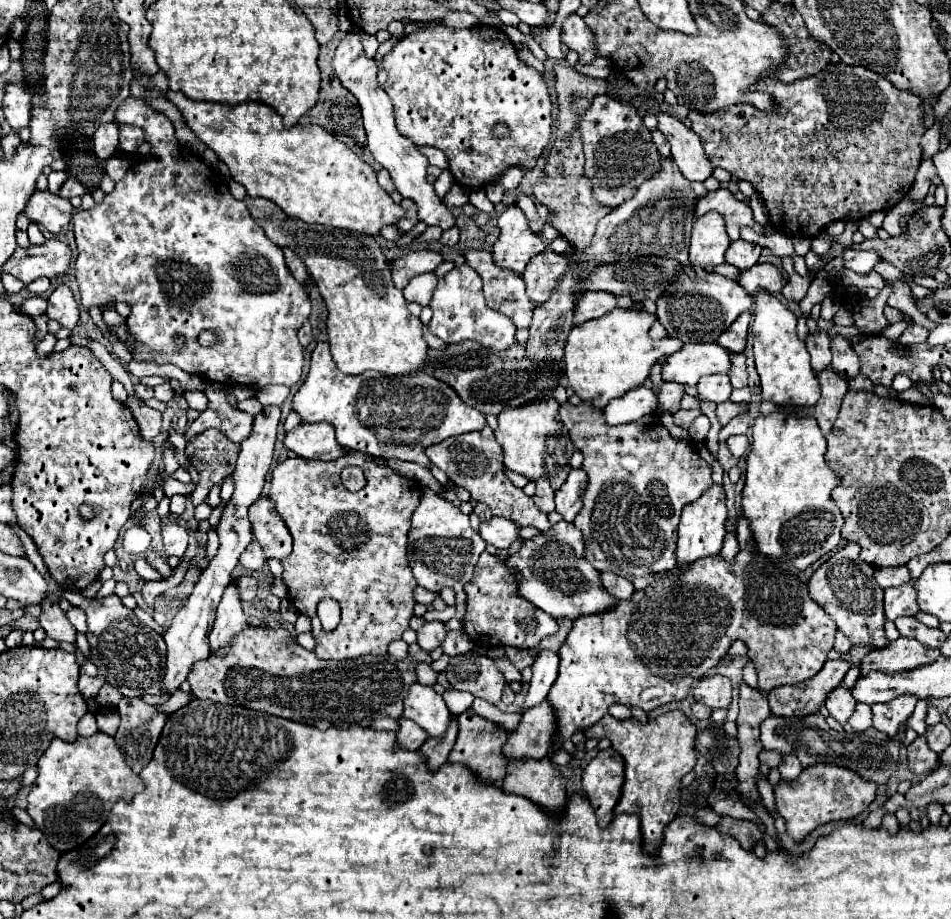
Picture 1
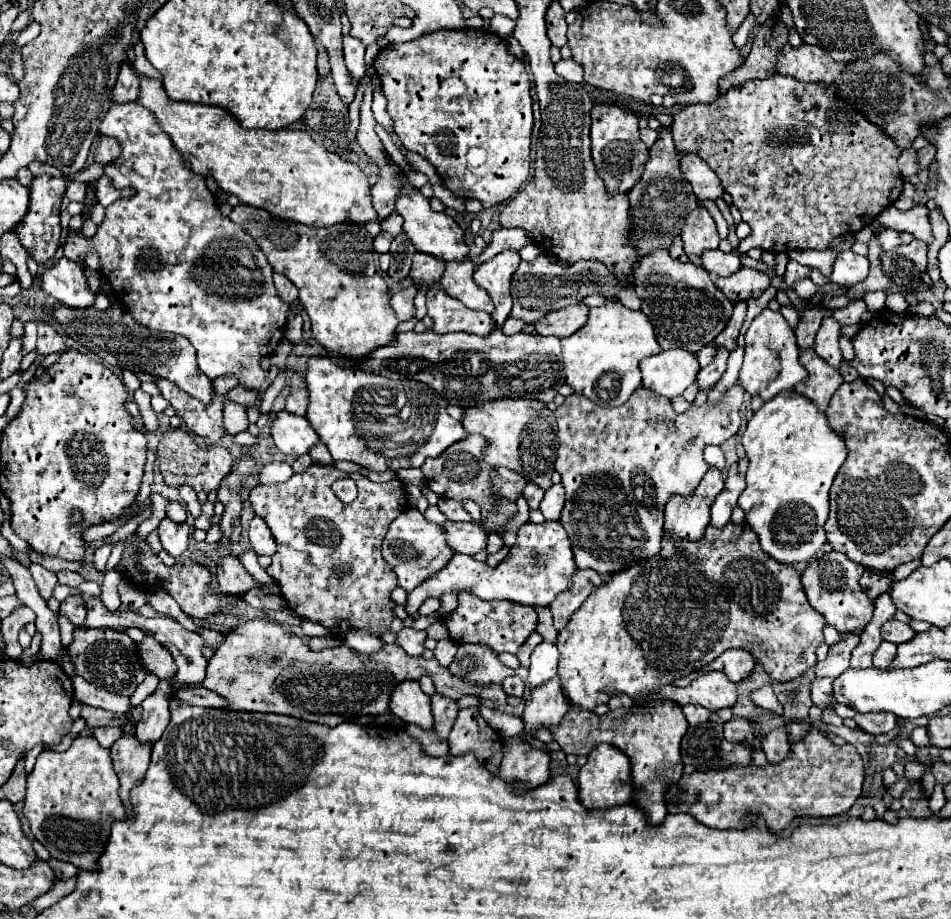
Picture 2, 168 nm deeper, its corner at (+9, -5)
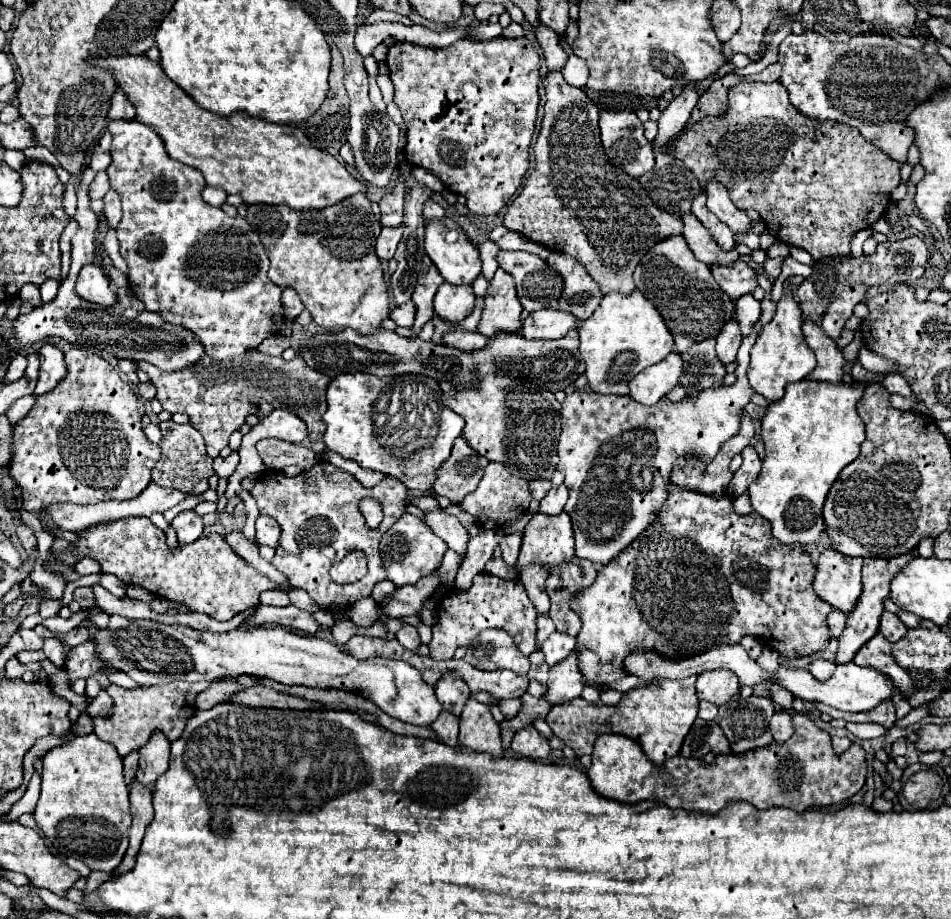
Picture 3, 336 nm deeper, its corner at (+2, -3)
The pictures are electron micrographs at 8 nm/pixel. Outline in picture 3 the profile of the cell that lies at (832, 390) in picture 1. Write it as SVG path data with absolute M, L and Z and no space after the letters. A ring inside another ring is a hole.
M809 320L803 322L803 334L805 334L809 348L817 356L817 366L813 368L813 372L809 372L807 378L831 382L831 384L841 382L841 378L843 378L843 354L837 348L837 344L833 340L829 340L829 336L825 336L825 332L821 332L819 324L809 324Z

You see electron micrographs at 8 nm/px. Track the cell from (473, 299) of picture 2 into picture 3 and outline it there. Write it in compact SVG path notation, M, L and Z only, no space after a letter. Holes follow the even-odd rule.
M441 284L435 294L435 316L445 322L461 322L473 312L475 296L471 286Z

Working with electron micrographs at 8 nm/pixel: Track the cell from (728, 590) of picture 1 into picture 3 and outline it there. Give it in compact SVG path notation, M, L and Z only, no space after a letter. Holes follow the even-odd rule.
M669 482L669 500L665 500L665 504L661 506L661 512L657 512L657 520L653 522L653 526L649 526L645 532L641 532L641 536L637 536L637 540L633 540L633 544L629 544L629 548L625 548L625 552L617 554L609 564L601 566L597 580L589 588L585 588L577 596L573 596L571 608L583 620L583 628L577 636L577 658L579 658L581 674L585 680L591 680L591 684L605 684L605 682L613 682L613 680L627 676L623 670L623 660L639 646L655 648L657 652L661 652L669 658L689 658L693 654L707 650L713 644L739 642L747 634L757 636L759 640L763 640L765 646L771 646L773 650L777 650L779 654L783 654L787 658L809 656L809 654L815 654L819 650L825 650L829 640L831 640L825 618L833 608L815 594L813 578L815 578L815 566L811 562L809 552L805 548L789 548L787 544L779 546L777 540L773 540L769 520L765 520L763 516L757 516L755 512L737 514L733 508L733 498L727 494L721 498L701 496L701 492L689 492L687 488L677 488L675 484Z

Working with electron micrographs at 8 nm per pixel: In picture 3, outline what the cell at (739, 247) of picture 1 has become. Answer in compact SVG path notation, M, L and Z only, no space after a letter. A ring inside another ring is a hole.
M691 212L681 216L681 222L683 222L683 238L687 240L687 246L691 248L697 260L711 266L711 264L733 264L739 258L737 250L725 252L717 248L717 242L713 240L713 236L709 236L709 230Z

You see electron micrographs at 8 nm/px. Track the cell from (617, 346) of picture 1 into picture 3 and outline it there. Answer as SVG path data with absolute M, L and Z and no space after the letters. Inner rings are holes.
M633 290L631 296L623 296L619 292L605 294L591 318L579 326L579 338L579 352L587 364L585 374L589 378L589 386L599 394L625 394L635 374L657 364L675 350L673 336L665 326L665 320L661 320L657 308L653 308L639 290Z

